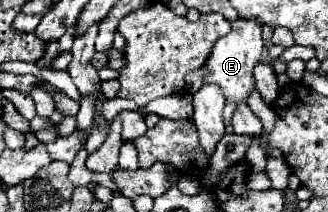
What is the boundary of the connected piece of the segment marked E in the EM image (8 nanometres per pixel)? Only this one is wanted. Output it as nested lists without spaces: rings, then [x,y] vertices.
[[[237,18],[231,22],[231,32],[217,40],[217,44],[211,50],[211,56],[207,58],[209,76],[205,76],[205,84],[217,84],[221,86],[227,100],[233,100],[235,104],[241,104],[247,100],[255,80],[253,80],[253,66],[261,60],[263,40],[261,40],[261,24],[257,20],[245,20]]]

